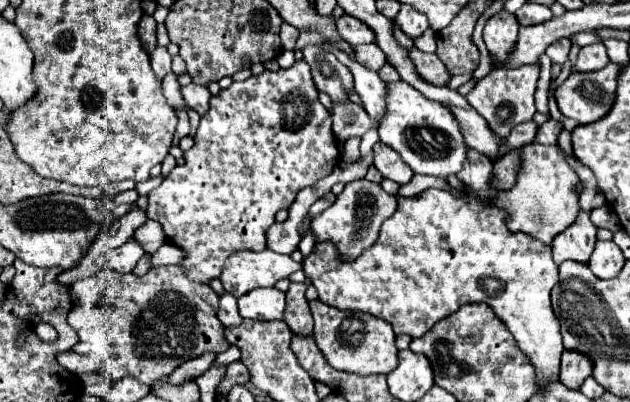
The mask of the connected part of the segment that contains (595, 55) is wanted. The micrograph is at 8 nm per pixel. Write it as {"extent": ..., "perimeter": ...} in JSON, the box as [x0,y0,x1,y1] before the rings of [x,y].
{"extent":[577,42,609,72],"perimeter":[[[595,42],[589,46],[583,46],[579,50],[579,58],[577,58],[577,70],[579,72],[589,72],[589,70],[601,70],[609,64],[609,56],[607,56],[607,48],[603,46],[603,42]]]}

